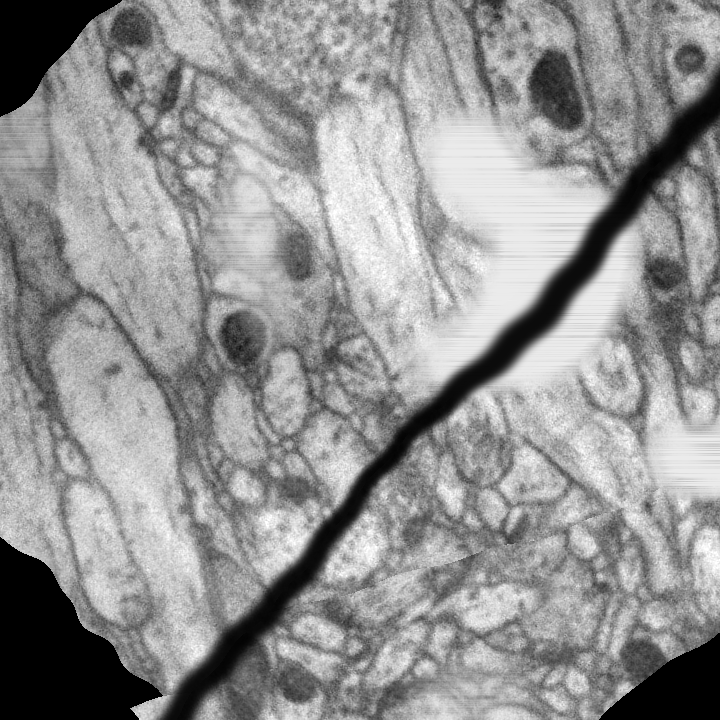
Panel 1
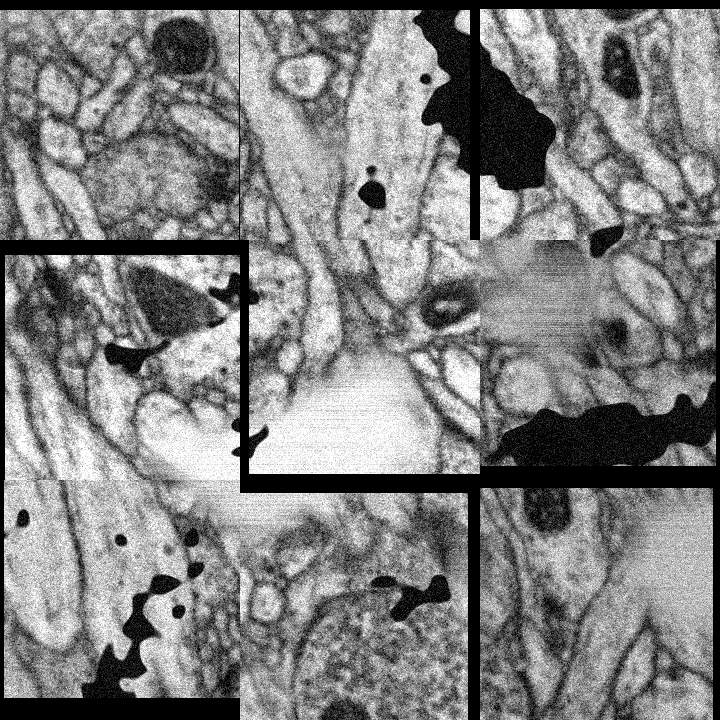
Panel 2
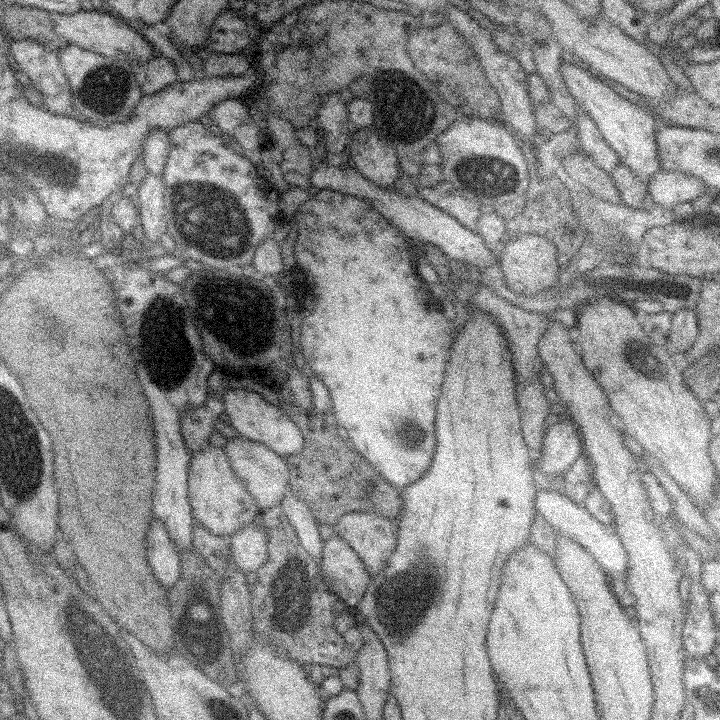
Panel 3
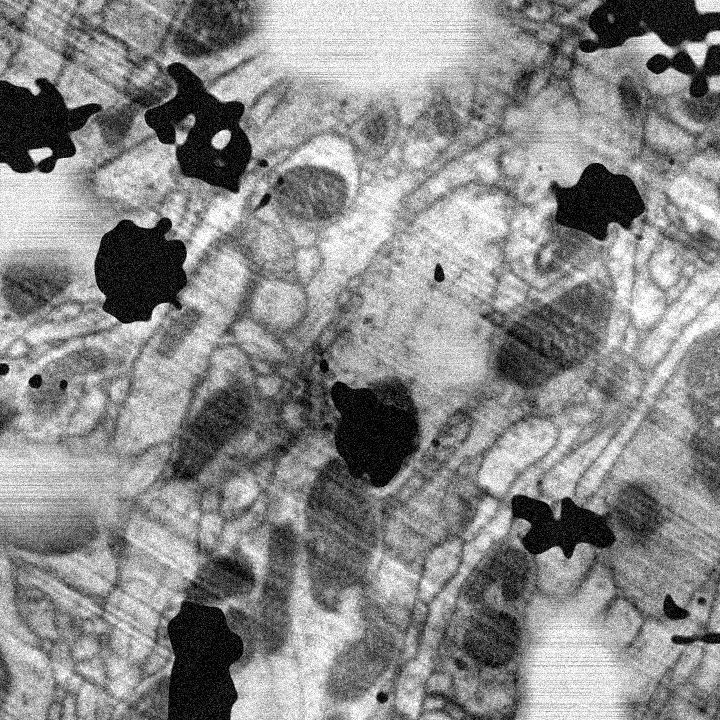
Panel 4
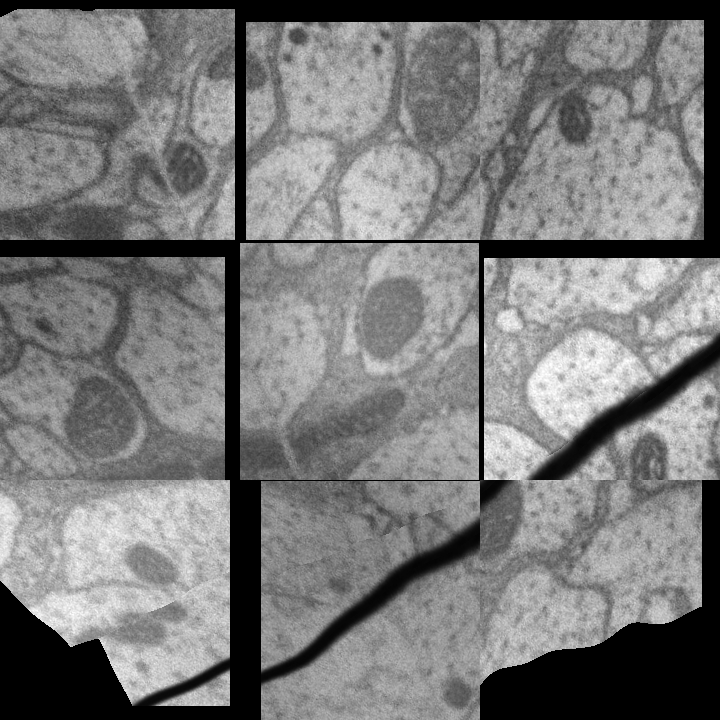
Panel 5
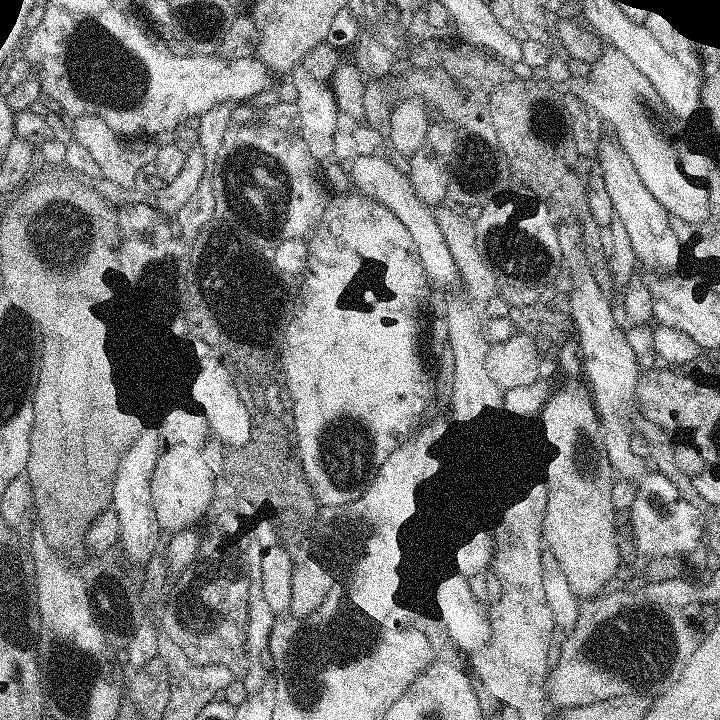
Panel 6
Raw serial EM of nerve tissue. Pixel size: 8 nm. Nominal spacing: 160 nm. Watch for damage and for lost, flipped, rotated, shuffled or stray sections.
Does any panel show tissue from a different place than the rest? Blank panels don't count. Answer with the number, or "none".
5

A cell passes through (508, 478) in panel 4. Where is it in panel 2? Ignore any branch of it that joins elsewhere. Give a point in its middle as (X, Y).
(164, 424)

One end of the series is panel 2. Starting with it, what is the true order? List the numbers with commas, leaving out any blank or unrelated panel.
2, 1, 3, 6, 4

